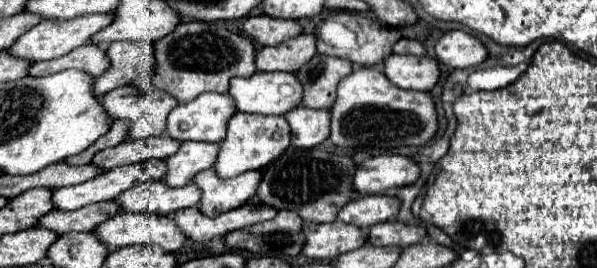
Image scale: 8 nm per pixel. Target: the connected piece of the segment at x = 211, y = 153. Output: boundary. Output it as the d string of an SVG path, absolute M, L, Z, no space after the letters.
M183 143L181 149L167 159L167 179L171 187L183 187L193 181L193 175L215 165L219 143Z

